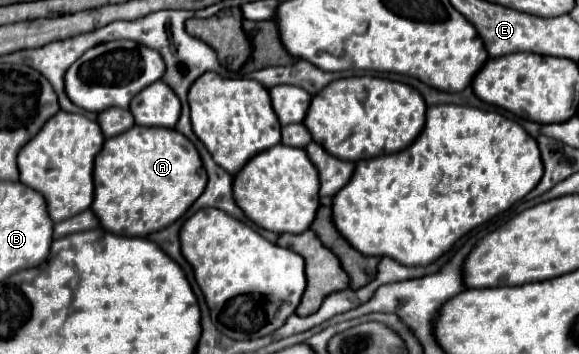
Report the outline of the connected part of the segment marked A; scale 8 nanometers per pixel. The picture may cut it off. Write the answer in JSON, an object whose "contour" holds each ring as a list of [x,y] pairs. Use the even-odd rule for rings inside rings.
{"contour":[[[135,125],[105,141],[95,159],[93,179],[95,199],[91,211],[99,217],[101,227],[117,235],[147,237],[185,215],[205,191],[207,171],[195,145],[175,129]]]}

